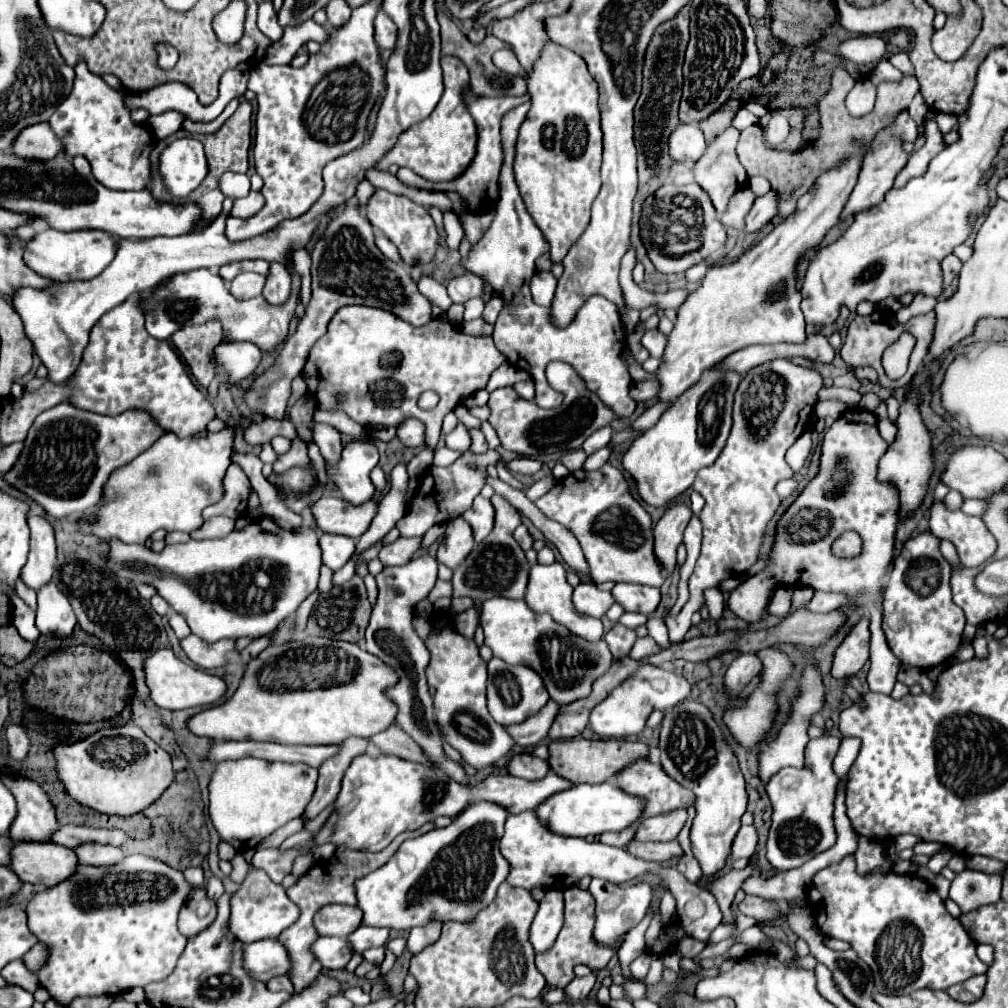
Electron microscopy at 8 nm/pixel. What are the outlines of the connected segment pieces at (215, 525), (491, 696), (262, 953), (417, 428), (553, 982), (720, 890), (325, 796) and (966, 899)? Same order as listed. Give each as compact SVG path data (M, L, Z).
M215 517L203 523L201 529L197 529L195 533L191 533L193 539L211 539L211 537L225 537L225 533L233 531L233 519L227 517Z
M493 657L489 661L489 679L487 679L487 707L491 717L499 725L515 725L523 723L527 717L535 715L545 703L549 695L543 687L543 679L539 673L531 671L527 665L509 665L503 663L499 657Z
M261 939L249 943L243 953L243 963L251 977L265 983L273 977L287 977L291 973L291 957L277 939Z
M407 419L399 429L397 437L407 445L407 447L421 447L425 443L425 427L419 419Z
M579 887L565 889L565 925L563 925L557 941L553 943L553 947L543 951L543 953L537 953L537 959L535 959L537 969L545 975L549 987L563 989L567 983L571 983L573 967L579 965L579 963L587 965L591 971L599 971L615 955L609 949L595 947L595 943L593 943L593 925L595 925L595 899Z
M747 865L743 871L729 871L729 873L721 873L721 875L707 879L707 889L715 895L725 923L733 923L733 911L729 907L733 903L735 893L739 891L743 879L747 879L751 873L755 873L755 867Z
M347 739L343 745L339 745L339 751L325 759L319 767L319 781L317 781L317 789L315 795L311 799L311 803L307 805L305 813L301 815L303 823L315 819L327 805L331 805L341 789L341 779L345 775L345 769L349 767L349 763L353 761L353 757L361 755L363 747L361 747L361 739Z
M961 871L951 883L949 897L961 907L963 913L969 913L981 905L997 903L1001 897L1001 877L985 875L979 871Z

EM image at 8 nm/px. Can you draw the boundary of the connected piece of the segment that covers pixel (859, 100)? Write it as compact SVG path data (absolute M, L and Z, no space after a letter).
M859 79L847 97L847 109L853 117L863 117L873 109L875 85L869 79Z

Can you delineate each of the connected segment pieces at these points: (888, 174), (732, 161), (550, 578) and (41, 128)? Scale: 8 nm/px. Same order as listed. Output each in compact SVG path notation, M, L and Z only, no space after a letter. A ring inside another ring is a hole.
M901 111L899 117L895 119L895 123L877 135L877 139L873 143L875 147L865 155L865 161L863 161L863 167L859 173L859 181L857 181L853 193L849 195L847 205L843 207L843 213L839 217L841 221L845 221L849 215L855 215L857 211L871 209L883 201L885 193L893 187L895 175L903 169L903 163L907 163L907 153L903 153L901 143L903 141L915 141L915 139L917 139L917 123L911 119L911 115L907 111Z
M727 129L719 137L723 143L711 143L705 155L697 161L695 171L697 183L709 193L717 213L725 213L731 195L747 185L747 173L735 155L739 131Z
M551 563L551 565L533 565L529 571L529 585L525 593L525 601L533 611L543 611L549 613L557 623L567 627L573 635L579 635L581 639L587 641L599 641L603 637L603 625L601 619L589 617L589 615L579 615L575 611L572 602L573 587L567 583L565 569L561 563Z
M37 123L31 127L25 127L15 137L15 143L11 147L13 155L25 157L25 159L55 159L59 151L65 151L59 137L53 133L49 123Z

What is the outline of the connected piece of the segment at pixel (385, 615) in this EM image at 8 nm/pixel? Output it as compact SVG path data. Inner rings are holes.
M417 555L411 559L407 565L401 567L383 567L383 571L377 575L377 587L379 595L373 605L371 621L367 627L367 651L377 655L381 661L389 663L395 667L399 673L399 683L391 689L387 689L387 697L397 703L399 713L397 713L397 723L403 727L403 731L419 743L419 747L427 753L427 757L451 779L459 783L467 783L467 775L461 767L461 763L451 761L441 747L441 733L435 723L433 715L433 699L429 695L427 687L427 677L425 677L425 667L429 663L429 651L425 643L419 639L413 627L413 613L415 605L429 595L437 581L437 561L429 555Z

